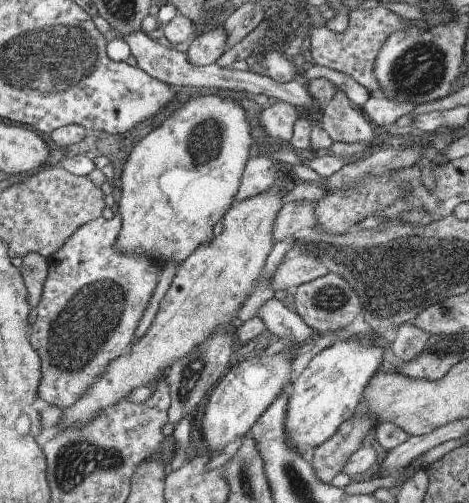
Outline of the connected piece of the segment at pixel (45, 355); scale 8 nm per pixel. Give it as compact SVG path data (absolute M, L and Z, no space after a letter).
M116 211L111 219L101 216L83 224L53 255L47 258L49 269L42 285L41 299L34 310L31 342L42 362L42 378L37 397L58 408L74 406L81 395L97 381L111 361L121 357L134 341L135 330L149 299L154 294L161 265L139 253L119 253L117 235L121 217Z

